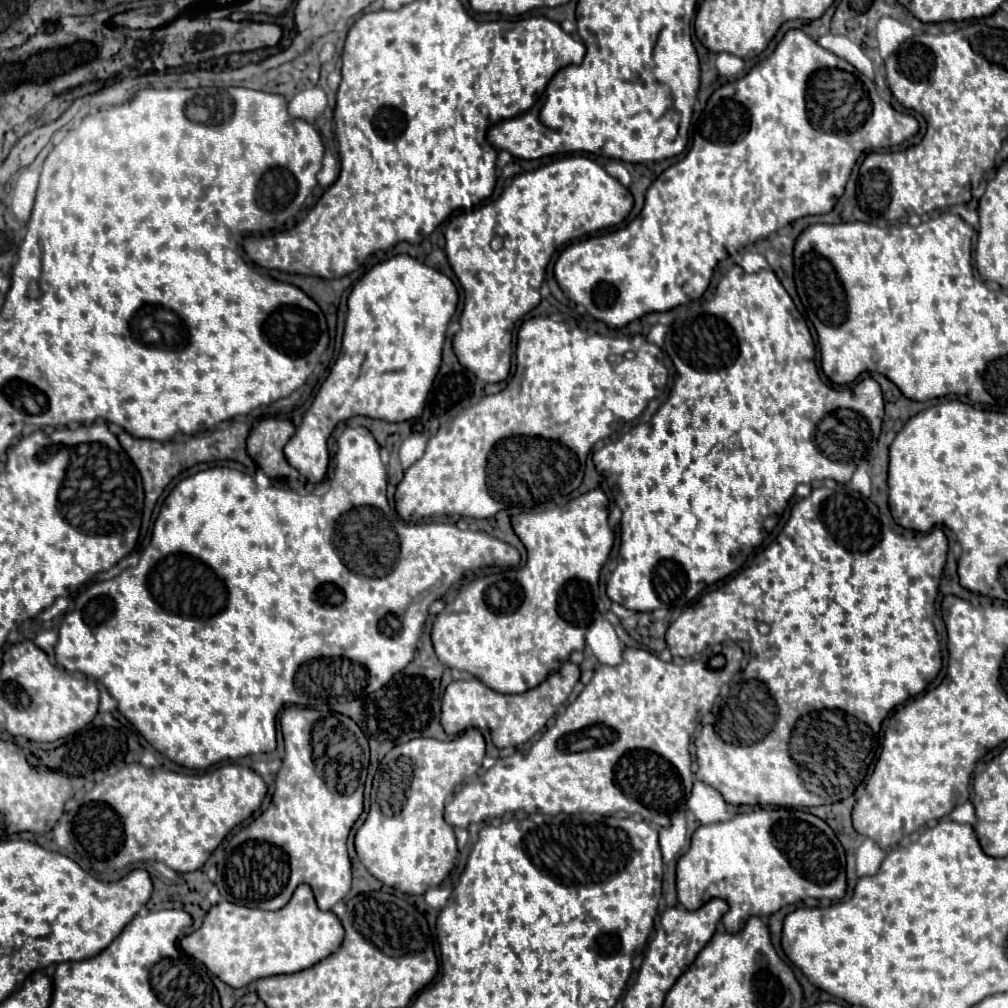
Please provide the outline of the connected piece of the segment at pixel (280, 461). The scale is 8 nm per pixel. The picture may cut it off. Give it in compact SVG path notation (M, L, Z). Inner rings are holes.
M264 419L254 427L248 435L248 455L256 461L256 465L270 477L270 479L284 479L284 477L298 477L298 471L286 461L284 445L296 427L288 419Z

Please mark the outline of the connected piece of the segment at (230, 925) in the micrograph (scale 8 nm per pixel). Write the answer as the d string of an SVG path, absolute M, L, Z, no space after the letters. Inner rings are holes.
M298 885L288 905L278 911L250 909L228 901L214 905L204 925L192 935L186 935L180 947L202 961L226 985L242 989L256 979L292 975L304 971L304 967L312 967L312 963L320 963L320 959L326 959L340 947L340 939L344 939L340 919L332 911L320 911L312 889L308 885Z

